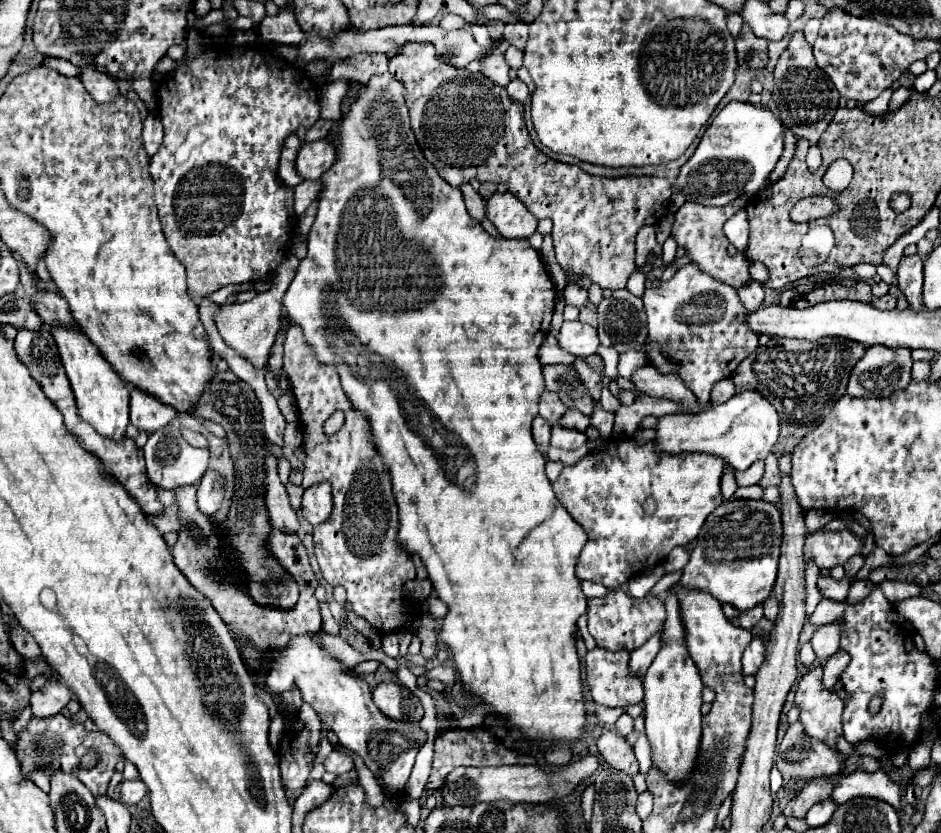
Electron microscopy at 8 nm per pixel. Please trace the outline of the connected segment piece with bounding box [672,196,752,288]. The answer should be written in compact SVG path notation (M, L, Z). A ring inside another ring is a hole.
M740 196L738 200L726 204L726 206L704 206L704 204L696 204L696 202L686 202L674 216L674 226L672 226L672 236L676 238L678 246L686 246L688 248L688 256L692 258L692 262L696 262L700 266L702 272L710 274L712 278L730 284L734 288L742 288L744 284L752 282L752 276L748 274L748 260L742 256L730 256L726 252L728 248L728 238L722 232L724 222L736 214L738 210L742 210L748 202L748 196Z

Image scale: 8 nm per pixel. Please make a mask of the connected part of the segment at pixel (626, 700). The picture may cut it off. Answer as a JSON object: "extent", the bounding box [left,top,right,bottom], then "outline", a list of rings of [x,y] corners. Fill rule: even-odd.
{"extent":[586,648,642,708],"outline":[[[594,648],[586,654],[586,682],[596,704],[626,708],[642,702],[642,682],[628,676],[630,652]]]}

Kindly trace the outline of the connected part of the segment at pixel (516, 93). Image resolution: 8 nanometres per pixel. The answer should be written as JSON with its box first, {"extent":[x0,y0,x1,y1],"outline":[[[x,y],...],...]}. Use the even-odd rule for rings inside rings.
{"extent":[506,78,530,102],"outline":[[[514,78],[508,86],[506,86],[508,94],[512,100],[518,100],[518,102],[526,102],[530,98],[530,92],[528,92],[528,86],[520,80],[520,78]]]}

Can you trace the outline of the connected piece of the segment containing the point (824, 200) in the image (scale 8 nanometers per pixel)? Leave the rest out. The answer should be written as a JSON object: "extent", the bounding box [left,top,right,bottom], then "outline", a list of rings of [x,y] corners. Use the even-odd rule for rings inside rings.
{"extent":[792,196,838,222],"outline":[[[808,196],[798,200],[792,208],[792,222],[812,222],[824,216],[830,216],[838,210],[838,204],[828,196]]]}

